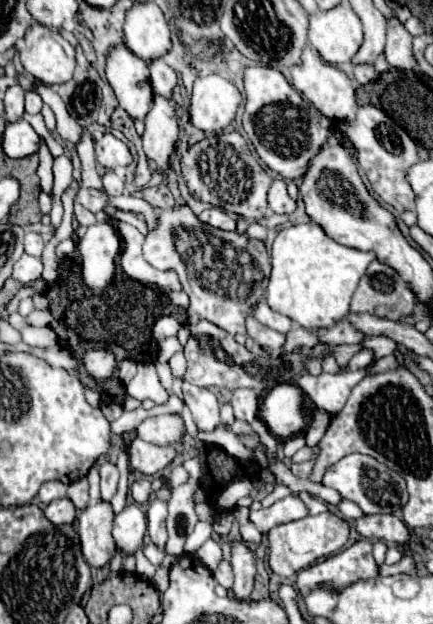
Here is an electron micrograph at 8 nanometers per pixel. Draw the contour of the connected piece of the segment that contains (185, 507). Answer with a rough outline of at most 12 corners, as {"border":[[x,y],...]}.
{"border":[[186,459],[188,481],[172,489],[168,501],[166,553],[184,553],[186,535],[198,517],[194,493],[200,461]]}

